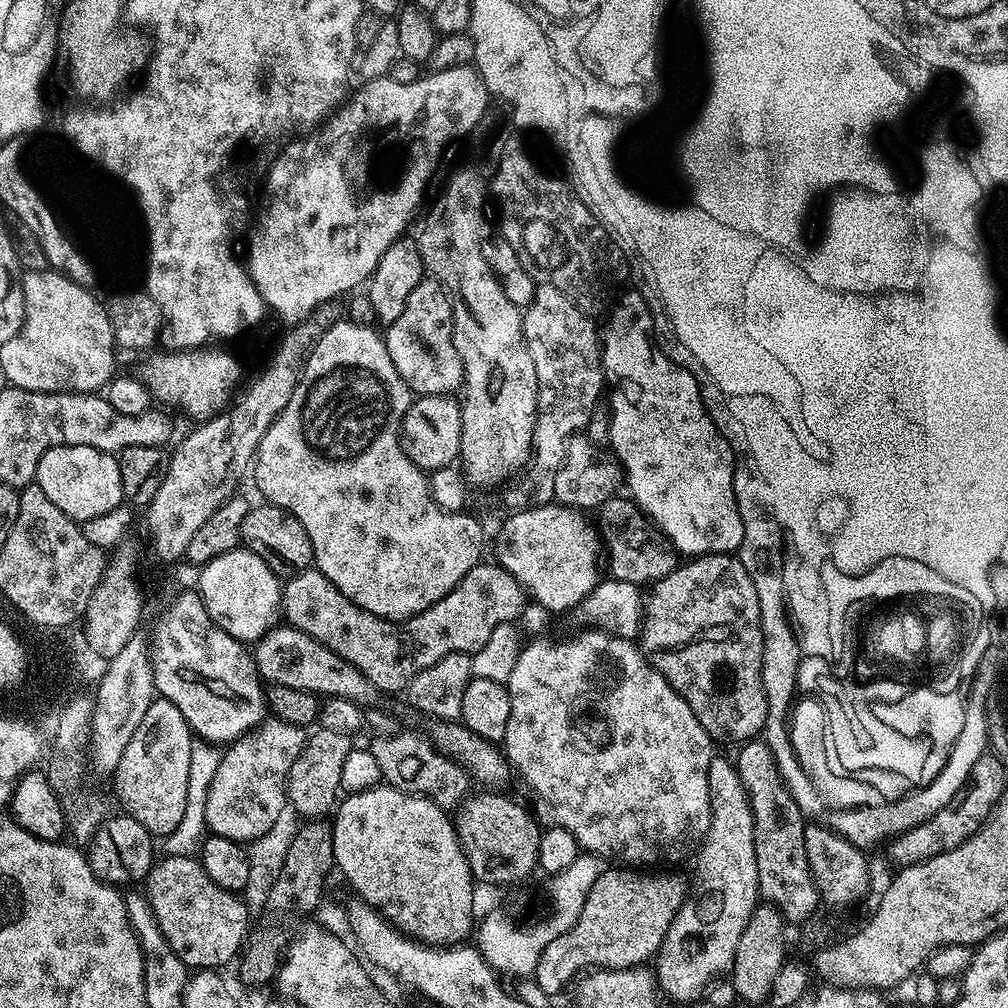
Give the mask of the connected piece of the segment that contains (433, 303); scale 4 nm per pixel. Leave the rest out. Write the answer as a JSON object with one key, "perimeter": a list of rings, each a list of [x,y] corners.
{"perimeter":[[[425,278],[406,298],[406,310],[386,328],[390,358],[413,393],[421,396],[446,396],[461,391],[464,363],[452,341],[453,297],[441,281]]]}

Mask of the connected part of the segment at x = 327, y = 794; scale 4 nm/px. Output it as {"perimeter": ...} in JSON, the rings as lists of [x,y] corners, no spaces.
{"perimeter":[[[317,727],[315,731],[297,751],[286,785],[287,803],[291,807],[293,804],[304,818],[324,818],[337,807],[342,792],[342,765],[346,763],[346,754],[350,754],[354,747],[353,737],[338,734],[338,730]]]}

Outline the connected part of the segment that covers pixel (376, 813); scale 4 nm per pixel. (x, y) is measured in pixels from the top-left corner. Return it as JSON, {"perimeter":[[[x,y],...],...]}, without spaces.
{"perimeter":[[[377,786],[345,795],[335,809],[332,859],[355,895],[405,936],[429,946],[460,946],[474,932],[474,877],[449,813],[427,796]]]}

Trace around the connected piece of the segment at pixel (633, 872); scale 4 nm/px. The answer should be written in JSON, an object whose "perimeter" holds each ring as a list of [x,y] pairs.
{"perimeter":[[[614,866],[594,882],[575,926],[551,940],[538,958],[532,978],[544,992],[556,996],[582,967],[633,968],[659,951],[688,888],[678,876],[642,872],[645,871]]]}

